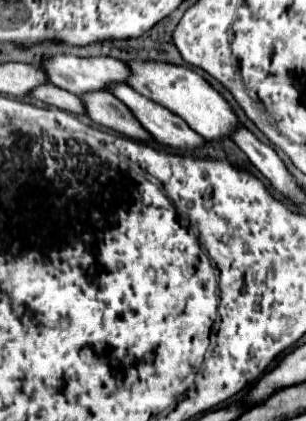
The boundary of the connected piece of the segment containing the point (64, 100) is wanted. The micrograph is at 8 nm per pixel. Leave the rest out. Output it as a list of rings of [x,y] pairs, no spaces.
[[[47,85],[47,87],[39,87],[39,91],[35,91],[33,95],[35,99],[43,101],[43,103],[49,103],[57,109],[63,109],[63,111],[69,111],[69,113],[75,113],[75,115],[87,115],[87,109],[85,109],[85,103],[77,97],[77,95],[71,95],[55,85]]]

